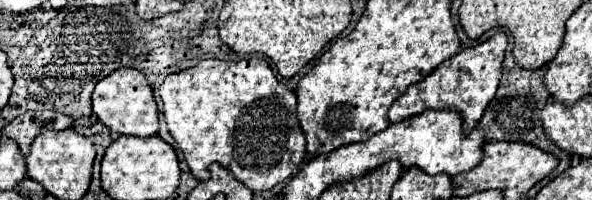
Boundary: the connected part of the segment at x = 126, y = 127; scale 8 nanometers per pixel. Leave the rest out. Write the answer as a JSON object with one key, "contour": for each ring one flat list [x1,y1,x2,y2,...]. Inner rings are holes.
{"contour":[[119,68,101,82,97,82,93,90,93,112,115,134,155,136,159,130,159,114,153,90,147,84,145,76,133,68]]}

